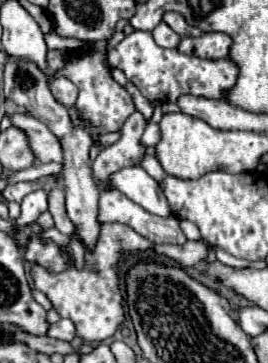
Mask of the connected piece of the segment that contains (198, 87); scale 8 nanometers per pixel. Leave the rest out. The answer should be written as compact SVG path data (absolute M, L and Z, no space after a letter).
M133 32L125 36L111 52L109 64L125 72L127 80L133 82L147 100L157 102L177 102L179 96L203 96L213 100L227 100L227 92L235 86L239 76L239 66L229 60L201 60L197 56L181 54L179 50L167 50L155 44L151 32Z

